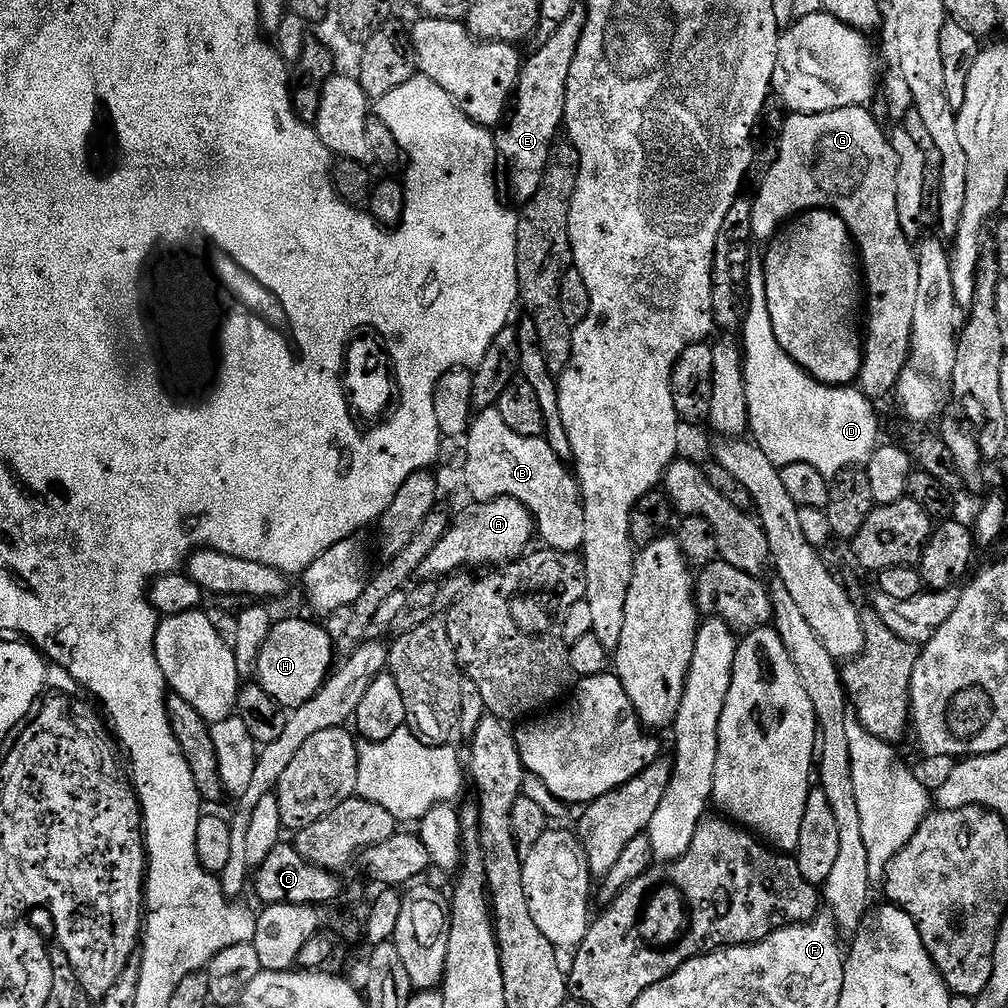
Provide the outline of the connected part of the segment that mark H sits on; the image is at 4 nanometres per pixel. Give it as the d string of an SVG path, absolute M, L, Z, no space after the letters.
M280 620L272 625L270 634L256 659L255 683L281 705L291 710L301 708L327 682L333 669L334 636L312 620Z

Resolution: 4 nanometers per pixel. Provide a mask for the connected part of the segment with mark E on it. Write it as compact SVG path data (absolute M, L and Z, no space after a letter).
M577 6L554 34L543 37L540 49L520 65L520 77L516 83L514 103L506 119L499 125L496 137L496 174L527 202L538 190L548 161L552 159L556 135L564 128L566 86L570 82L570 66L574 66L574 54L578 54L578 42L582 42L582 30L586 26L588 9Z

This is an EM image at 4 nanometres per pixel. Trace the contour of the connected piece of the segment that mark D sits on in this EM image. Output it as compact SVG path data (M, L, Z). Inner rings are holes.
M760 258L748 264L748 300L746 315L742 320L742 351L751 439L762 450L762 454L766 454L766 458L770 458L770 462L774 462L779 469L794 462L806 462L806 466L814 466L814 470L818 470L824 476L835 478L842 472L863 465L876 451L881 439L880 420L876 417L875 406L872 405L875 403L865 396L859 387L818 383L788 357L786 350L782 350L774 334L774 326L770 322L770 310L766 302L764 261Z

